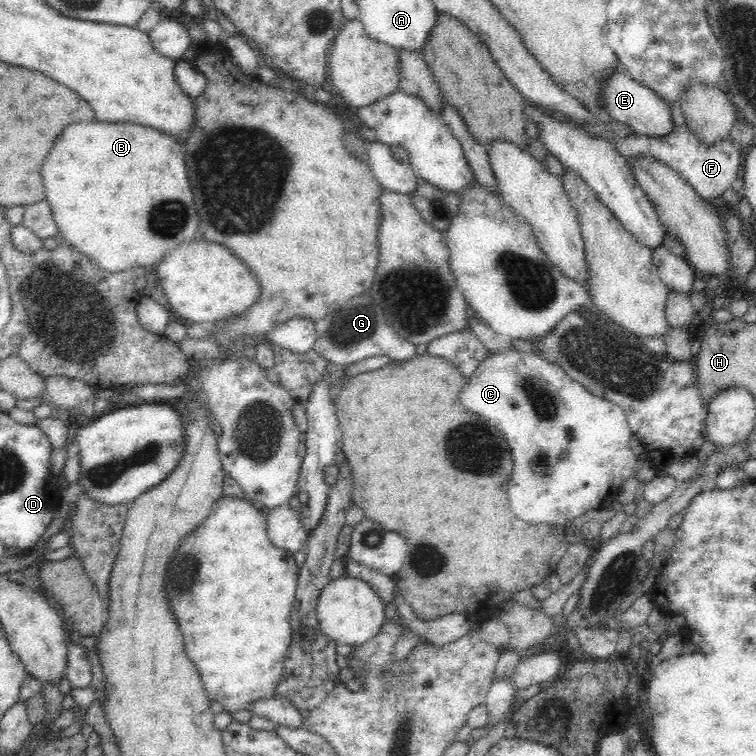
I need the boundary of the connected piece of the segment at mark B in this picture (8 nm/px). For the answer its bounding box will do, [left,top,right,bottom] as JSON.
[42,123,198,272]

